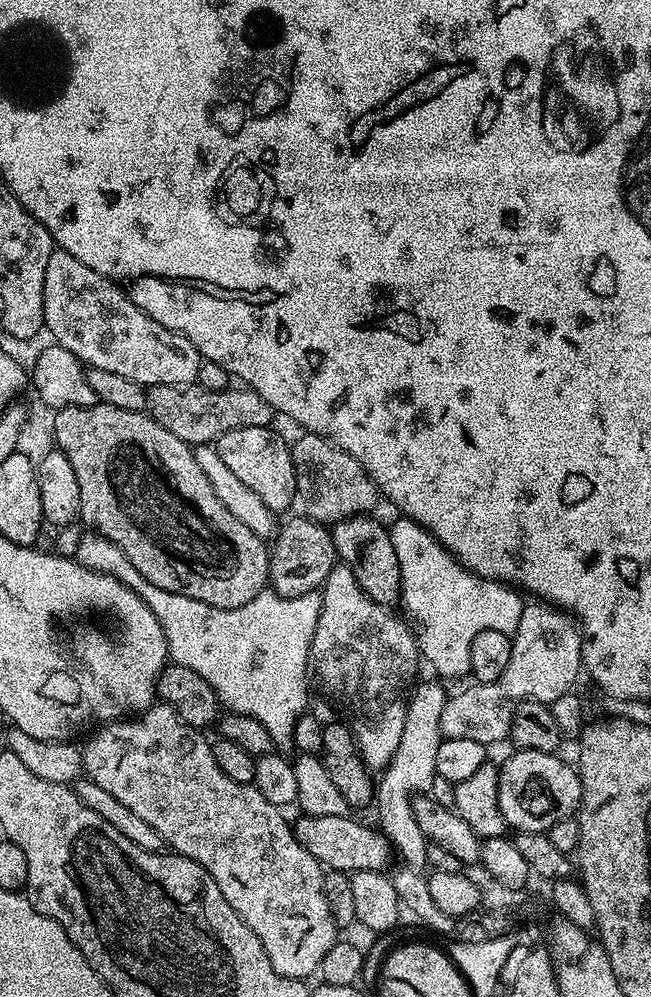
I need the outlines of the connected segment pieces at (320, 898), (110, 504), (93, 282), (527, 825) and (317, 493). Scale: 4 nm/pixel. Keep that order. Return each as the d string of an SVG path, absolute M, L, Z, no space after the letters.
M153 703L152 707L147 708L145 712L105 724L97 732L100 733L82 748L83 773L87 779L98 782L98 786L103 786L107 792L114 794L114 798L118 798L118 802L122 802L122 806L127 806L129 810L134 810L134 814L139 814L145 822L150 822L150 826L154 826L154 830L158 830L158 834L162 834L165 845L175 855L197 860L208 871L210 878L214 878L214 882L218 882L218 890L222 890L222 898L226 898L226 902L230 902L234 914L238 914L238 918L242 918L242 922L246 922L246 926L250 926L250 930L254 930L254 934L258 934L258 938L270 958L270 966L274 966L274 970L279 976L302 981L307 981L308 976L315 977L319 973L320 963L330 951L330 946L334 946L337 942L338 925L336 919L330 914L330 902L326 902L325 869L314 858L314 854L310 854L310 850L306 850L306 846L302 846L298 842L293 825L283 816L285 813L279 807L268 802L252 784L239 784L234 782L234 778L226 778L226 774L222 774L218 762L214 762L209 737L204 737L205 733L201 729L192 728L174 711L170 704Z
M103 402L81 408L61 408L55 414L57 416L52 420L55 447L70 460L78 478L81 495L79 519L85 520L100 535L97 537L118 546L122 554L134 562L138 574L142 574L146 582L154 582L154 586L162 590L206 602L215 608L241 608L269 587L270 548L265 537L254 534L246 522L238 522L236 526L228 516L226 532L222 532L194 500L182 494L174 476L152 448L148 450L148 446L128 440L132 432L126 430L132 430L134 422L150 422L151 416L134 410L118 410L118 406Z
M53 250L50 262L46 262L46 282L44 283L44 328L53 336L59 347L70 350L88 368L110 370L122 374L134 382L151 386L153 384L195 384L202 363L200 352L185 336L174 330L166 330L154 318L150 318L125 294L121 285L106 279L102 274L90 270L74 254Z
M522 748L513 753L498 768L498 806L509 829L516 832L547 833L548 828L554 826L554 822L577 815L582 786L579 771L573 765L571 768L566 761L559 760L556 752Z
M304 432L291 441L292 461L296 471L296 495L304 503L303 515L318 523L331 526L339 520L371 513L378 501L376 484L362 466L346 450L331 444L324 436Z

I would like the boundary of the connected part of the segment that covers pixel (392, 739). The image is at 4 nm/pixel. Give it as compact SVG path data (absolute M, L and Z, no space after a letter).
M338 562L329 572L320 592L321 605L318 626L315 627L309 652L309 671L316 681L332 696L348 706L356 716L350 727L359 746L364 764L374 772L383 771L400 744L407 708L406 695L413 683L418 662L419 643L413 629L398 618L387 605L374 602L354 578L352 569Z

